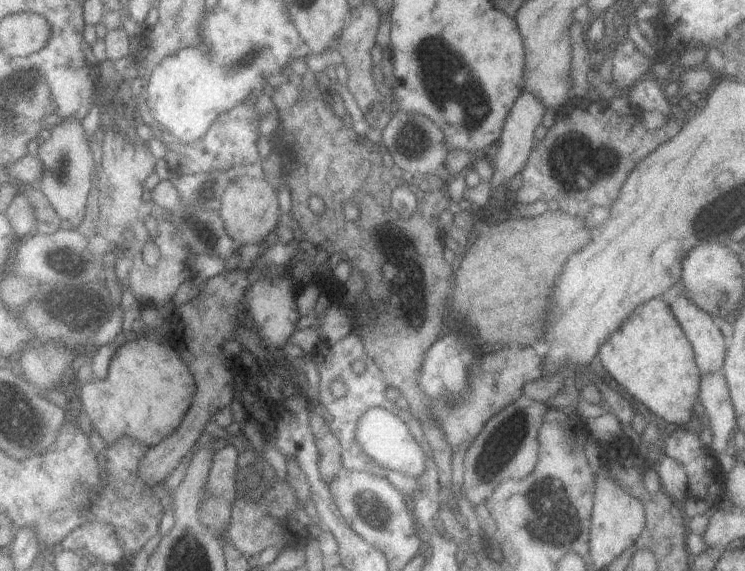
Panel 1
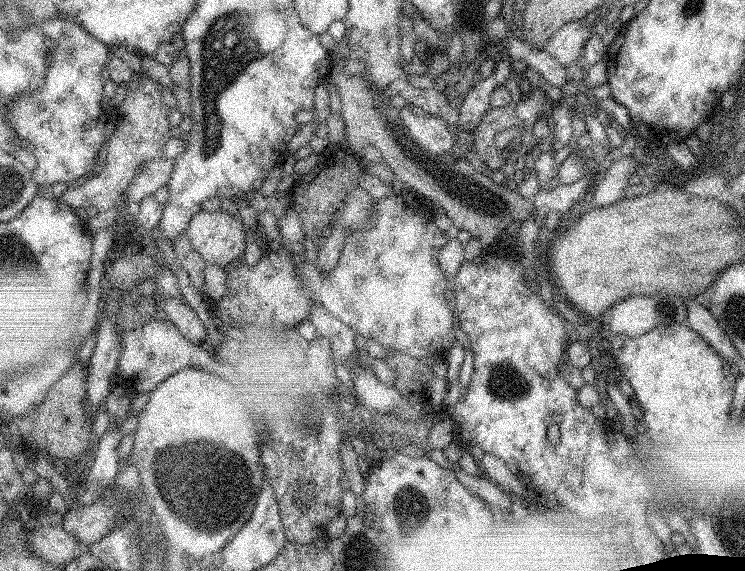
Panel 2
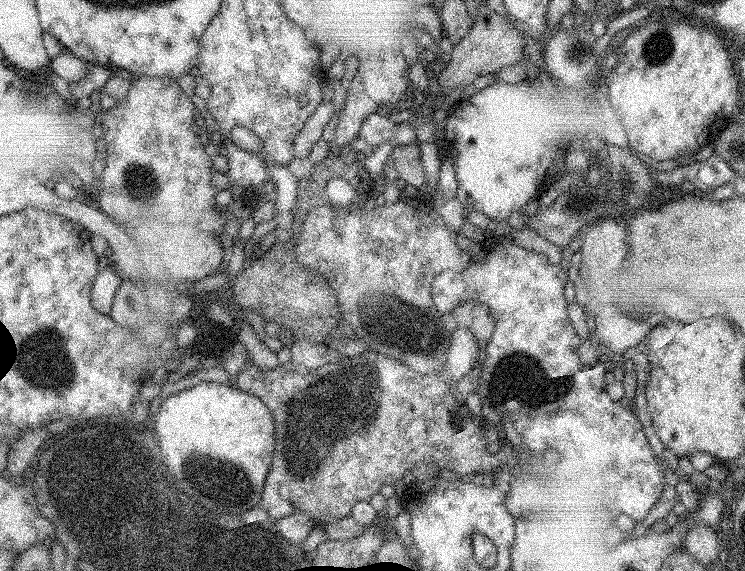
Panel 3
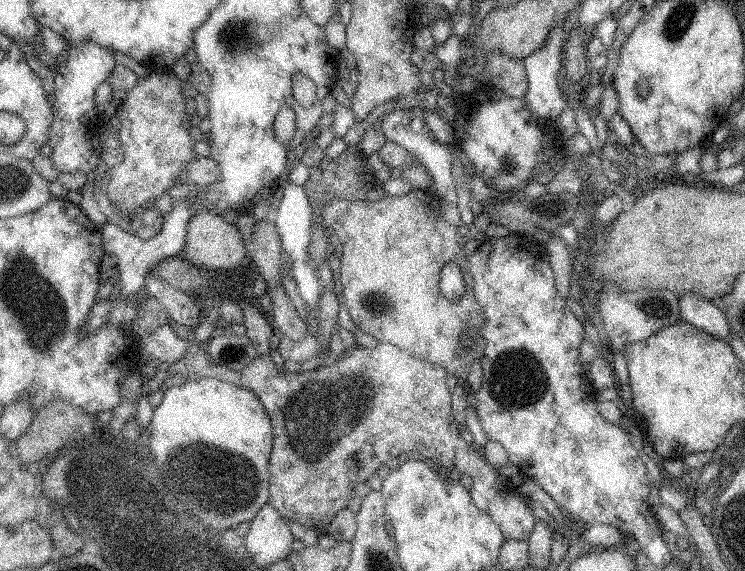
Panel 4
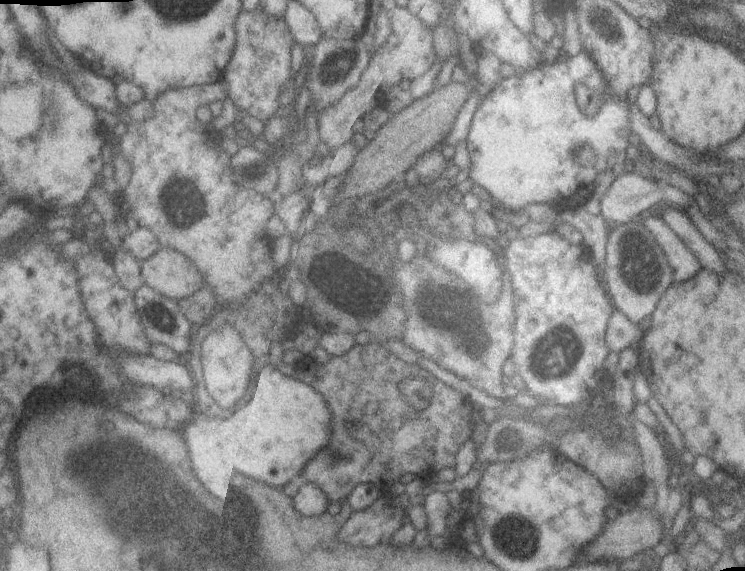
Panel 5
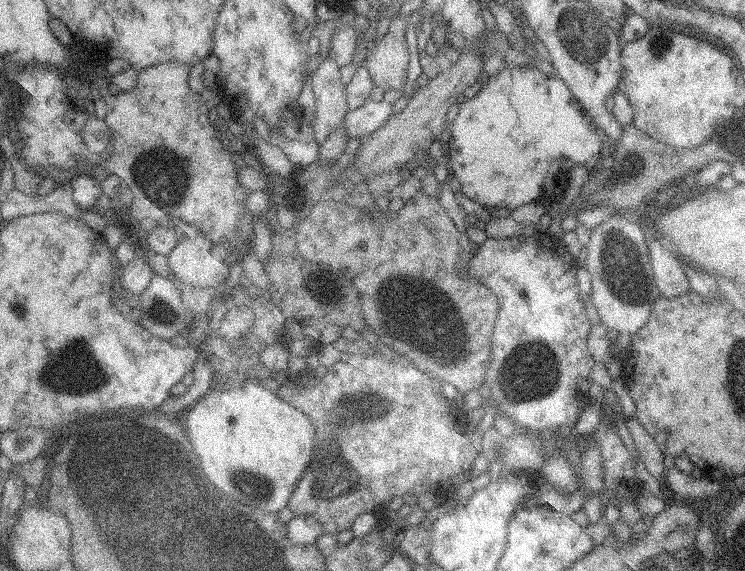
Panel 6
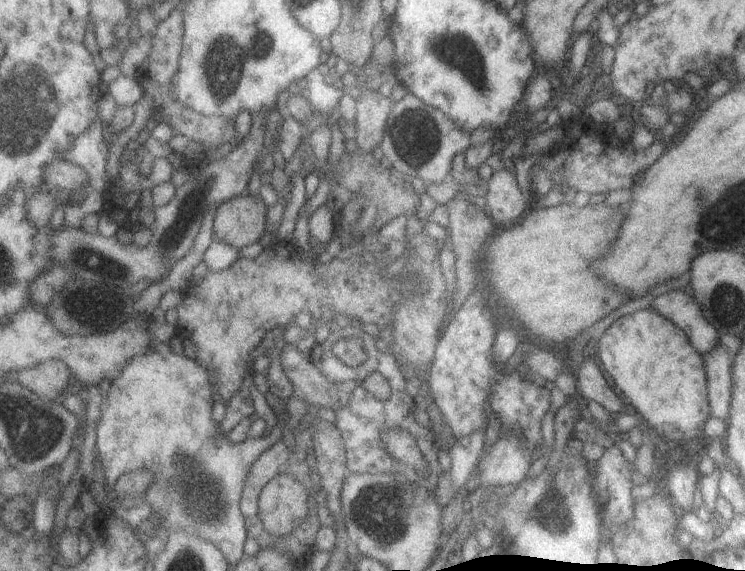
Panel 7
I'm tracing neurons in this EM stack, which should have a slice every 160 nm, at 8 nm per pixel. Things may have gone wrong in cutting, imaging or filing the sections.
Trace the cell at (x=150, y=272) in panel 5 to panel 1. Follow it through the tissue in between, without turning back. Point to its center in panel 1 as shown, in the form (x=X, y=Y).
(x=252, y=208)

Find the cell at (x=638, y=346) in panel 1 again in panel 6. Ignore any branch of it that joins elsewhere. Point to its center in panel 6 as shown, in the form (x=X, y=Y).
(x=701, y=384)

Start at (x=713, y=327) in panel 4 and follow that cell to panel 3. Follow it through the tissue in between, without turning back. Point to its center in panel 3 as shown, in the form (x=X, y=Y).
(x=678, y=306)

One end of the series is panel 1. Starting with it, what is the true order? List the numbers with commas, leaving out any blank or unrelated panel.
1, 7, 2, 4, 3, 6, 5

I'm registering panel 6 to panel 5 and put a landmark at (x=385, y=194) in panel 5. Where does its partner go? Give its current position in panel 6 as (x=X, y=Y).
(x=368, y=201)

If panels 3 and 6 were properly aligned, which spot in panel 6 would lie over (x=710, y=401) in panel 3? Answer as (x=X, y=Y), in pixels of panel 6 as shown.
(x=688, y=397)

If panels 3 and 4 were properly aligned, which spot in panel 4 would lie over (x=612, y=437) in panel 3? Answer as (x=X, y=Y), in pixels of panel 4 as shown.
(x=601, y=442)

